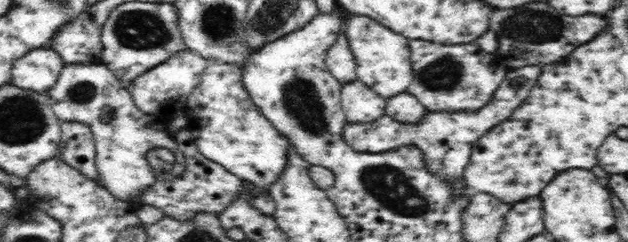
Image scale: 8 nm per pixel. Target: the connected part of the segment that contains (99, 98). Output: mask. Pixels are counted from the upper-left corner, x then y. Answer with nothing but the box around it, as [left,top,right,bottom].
[45,64,185,202]

